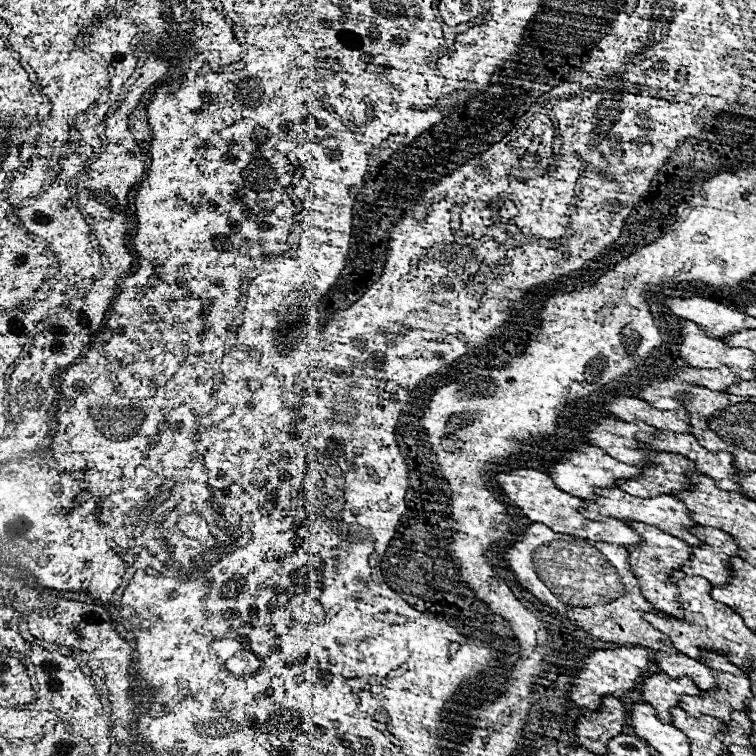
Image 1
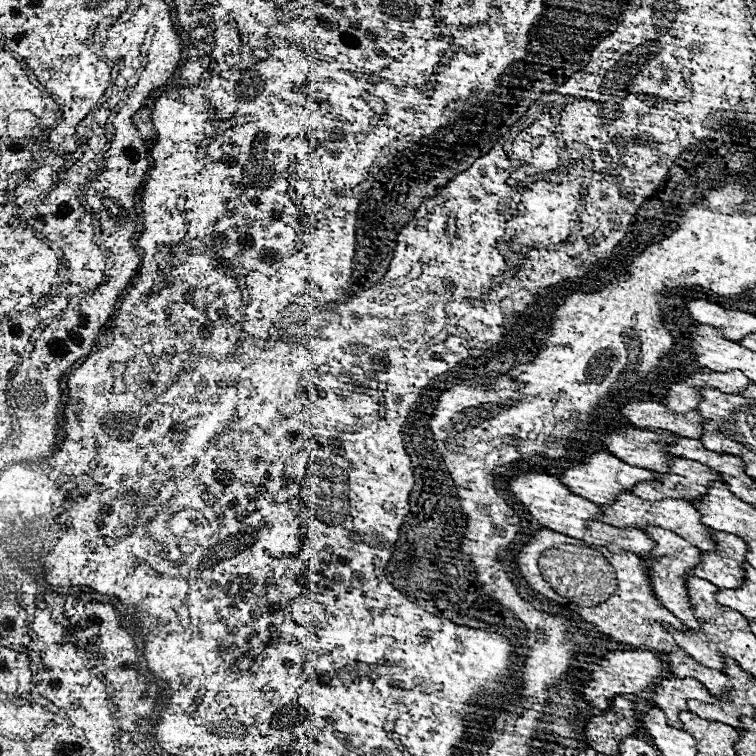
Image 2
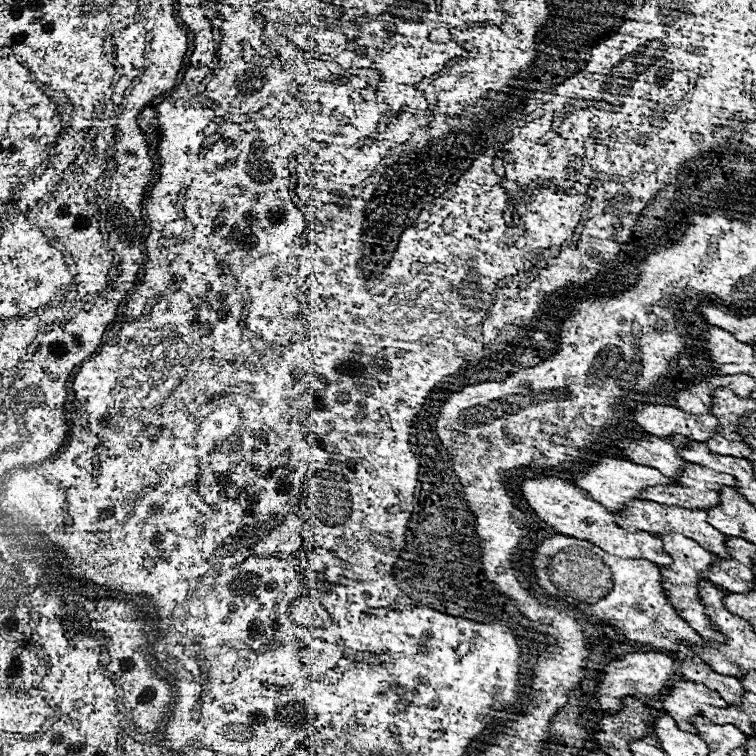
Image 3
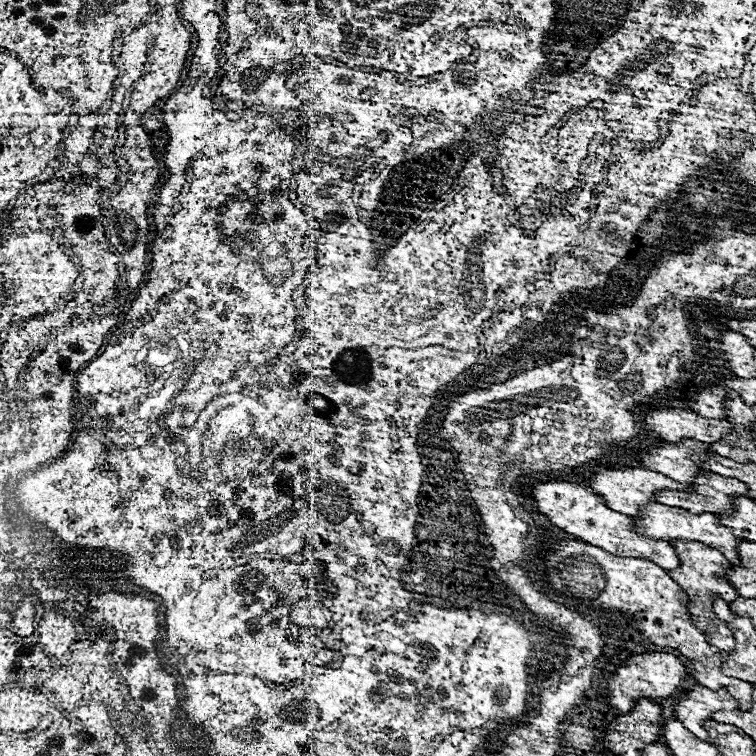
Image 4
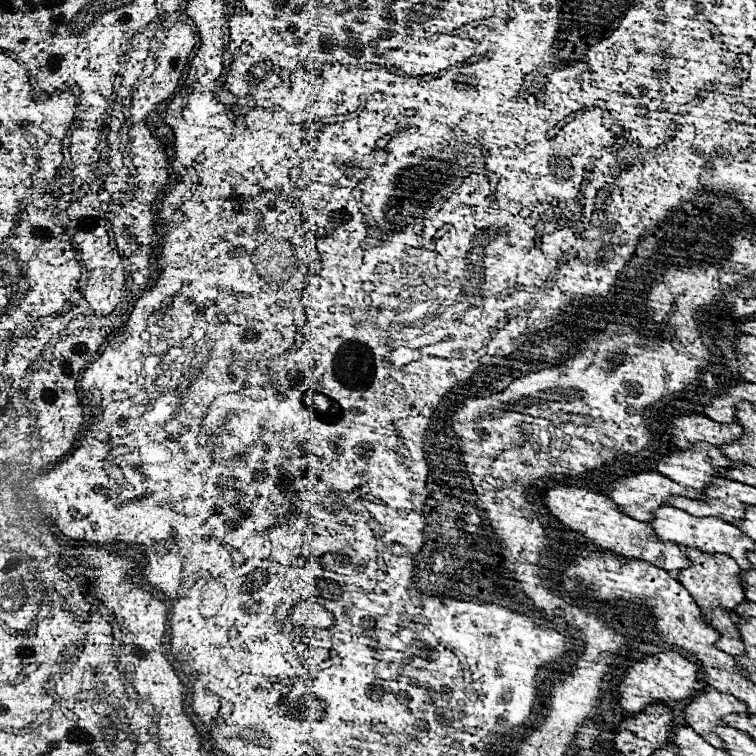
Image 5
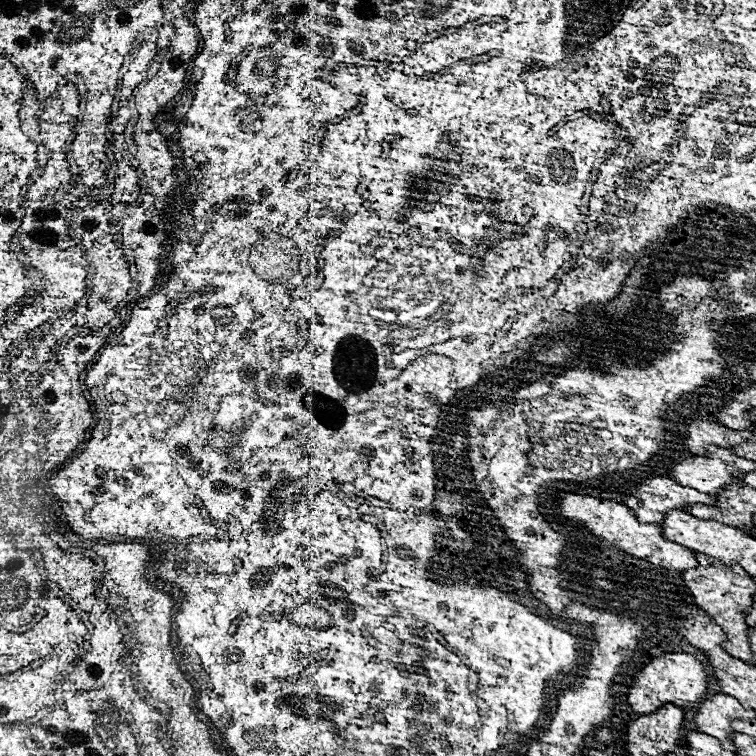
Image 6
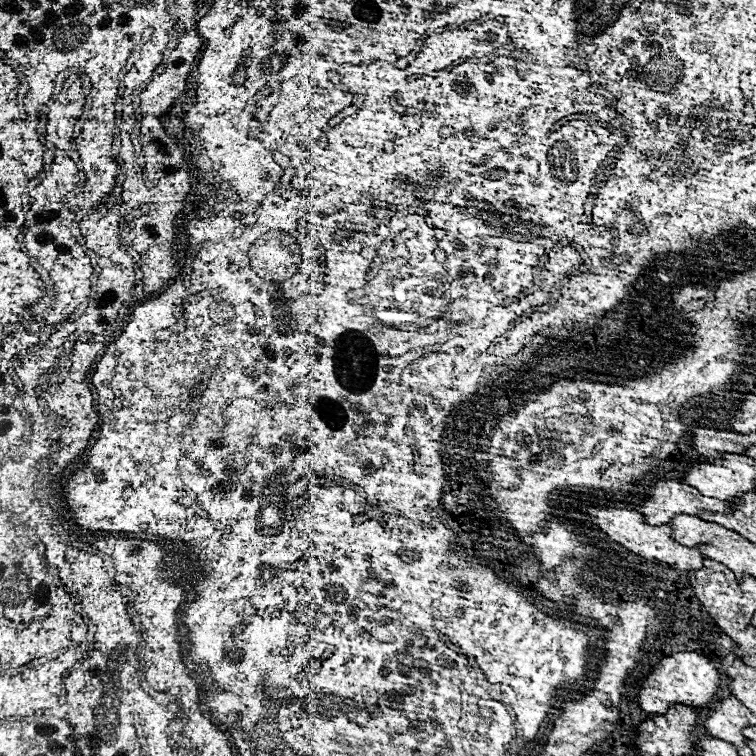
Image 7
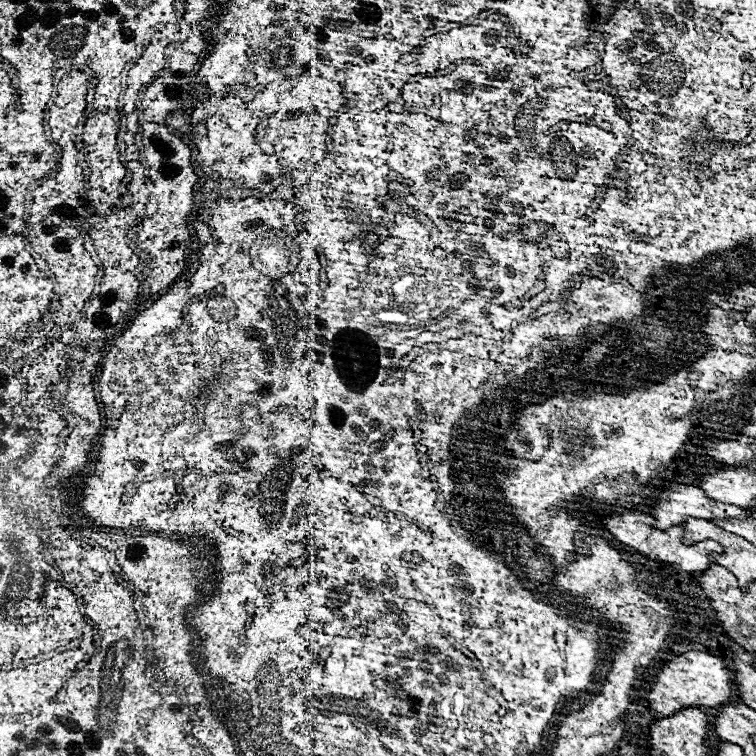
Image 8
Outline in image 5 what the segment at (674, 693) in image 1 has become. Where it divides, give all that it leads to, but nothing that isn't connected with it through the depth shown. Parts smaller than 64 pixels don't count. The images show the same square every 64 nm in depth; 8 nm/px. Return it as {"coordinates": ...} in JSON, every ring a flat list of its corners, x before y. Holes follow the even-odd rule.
{"coordinates":[[716,690,700,692,684,710,686,722,712,746,724,748,724,742,714,732,716,726,722,726,724,714,746,714,746,706,732,698,732,694,722,694]]}

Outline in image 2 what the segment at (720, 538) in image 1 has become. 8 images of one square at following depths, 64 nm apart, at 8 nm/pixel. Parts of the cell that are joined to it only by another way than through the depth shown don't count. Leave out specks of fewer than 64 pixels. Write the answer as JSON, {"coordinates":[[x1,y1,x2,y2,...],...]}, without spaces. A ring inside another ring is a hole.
{"coordinates":[[714,530,714,540,718,544,718,552,704,552,702,564,698,564,690,574,704,578,718,588,738,590,744,584,744,564,748,546,742,538,726,532]]}

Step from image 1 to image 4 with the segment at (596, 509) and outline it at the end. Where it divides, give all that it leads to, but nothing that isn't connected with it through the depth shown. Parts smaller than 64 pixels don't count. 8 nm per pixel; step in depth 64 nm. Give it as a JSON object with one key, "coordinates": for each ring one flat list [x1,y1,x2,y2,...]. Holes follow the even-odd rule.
{"coordinates":[[648,504,640,510,640,518,634,518,638,532,650,534,656,540,672,540,672,538,682,538,684,542,700,542,708,548,720,550,732,564,740,564,740,556,738,556,738,544,744,542,742,538,736,538,732,534,732,530,728,530,728,526,718,524,718,518,714,514,690,514,688,510,682,508,670,508,664,504]]}

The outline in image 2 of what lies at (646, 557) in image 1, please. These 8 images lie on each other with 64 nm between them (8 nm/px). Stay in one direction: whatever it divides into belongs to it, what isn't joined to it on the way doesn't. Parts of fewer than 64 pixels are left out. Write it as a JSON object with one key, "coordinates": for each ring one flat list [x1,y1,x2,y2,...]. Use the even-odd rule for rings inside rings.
{"coordinates":[[644,528,644,532,656,540,656,548,652,550,652,554,646,560,646,564,650,566,648,574,650,574,650,584,654,588,654,594,658,596,658,600,662,602,662,606,666,606,672,614,676,614,688,628,692,630,702,630,698,618,694,616,690,598,688,598,688,586,686,586,686,578,688,578,688,570,692,570,694,566,698,566,702,562,702,550,692,546,688,540,680,538,678,534,672,534,664,528]]}

